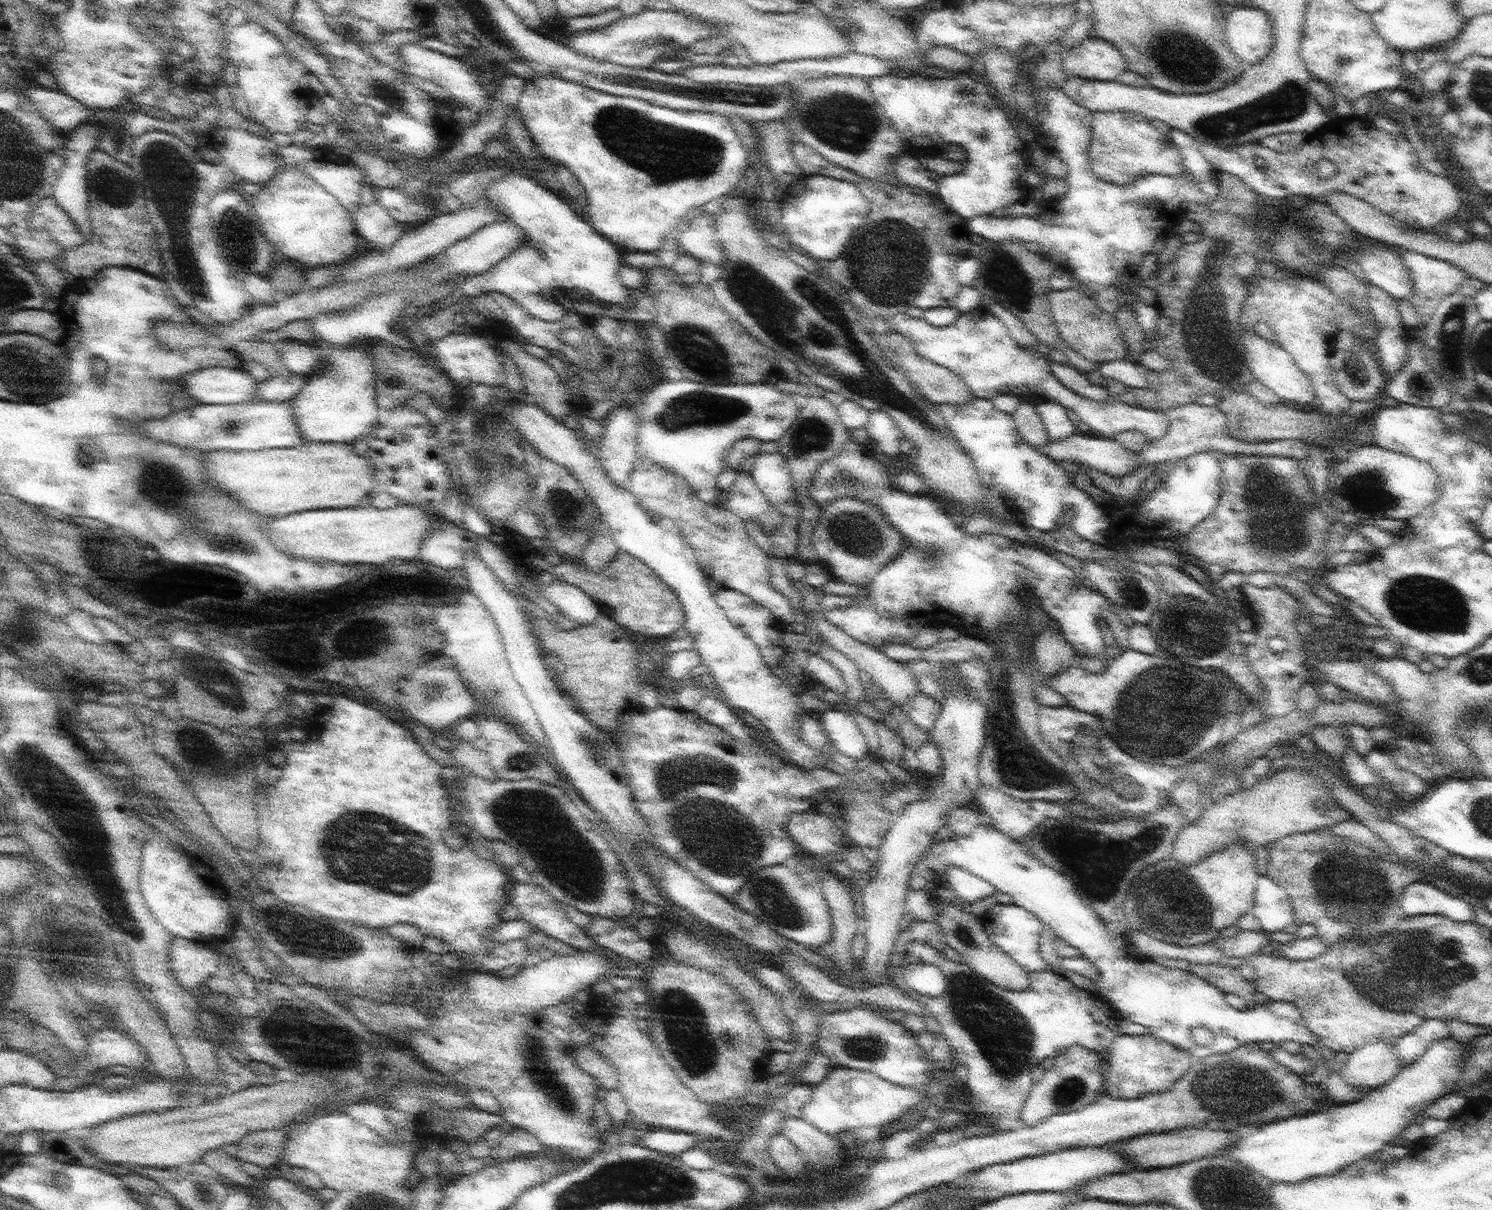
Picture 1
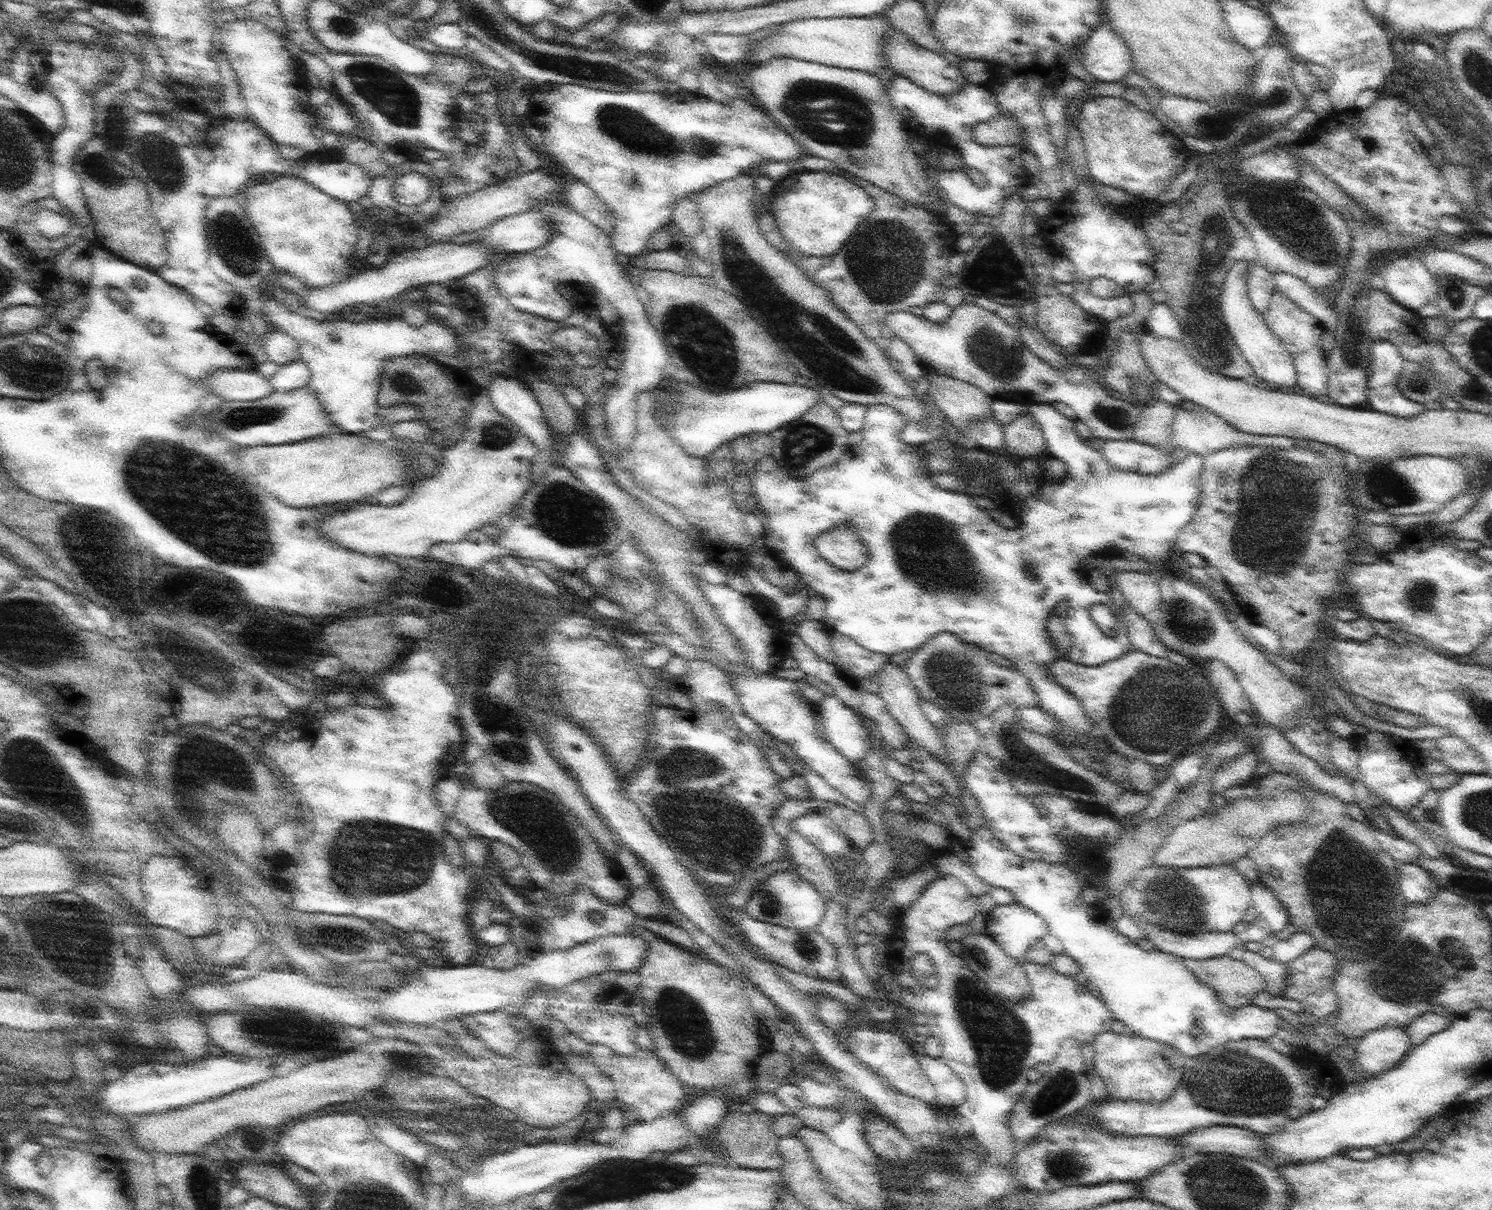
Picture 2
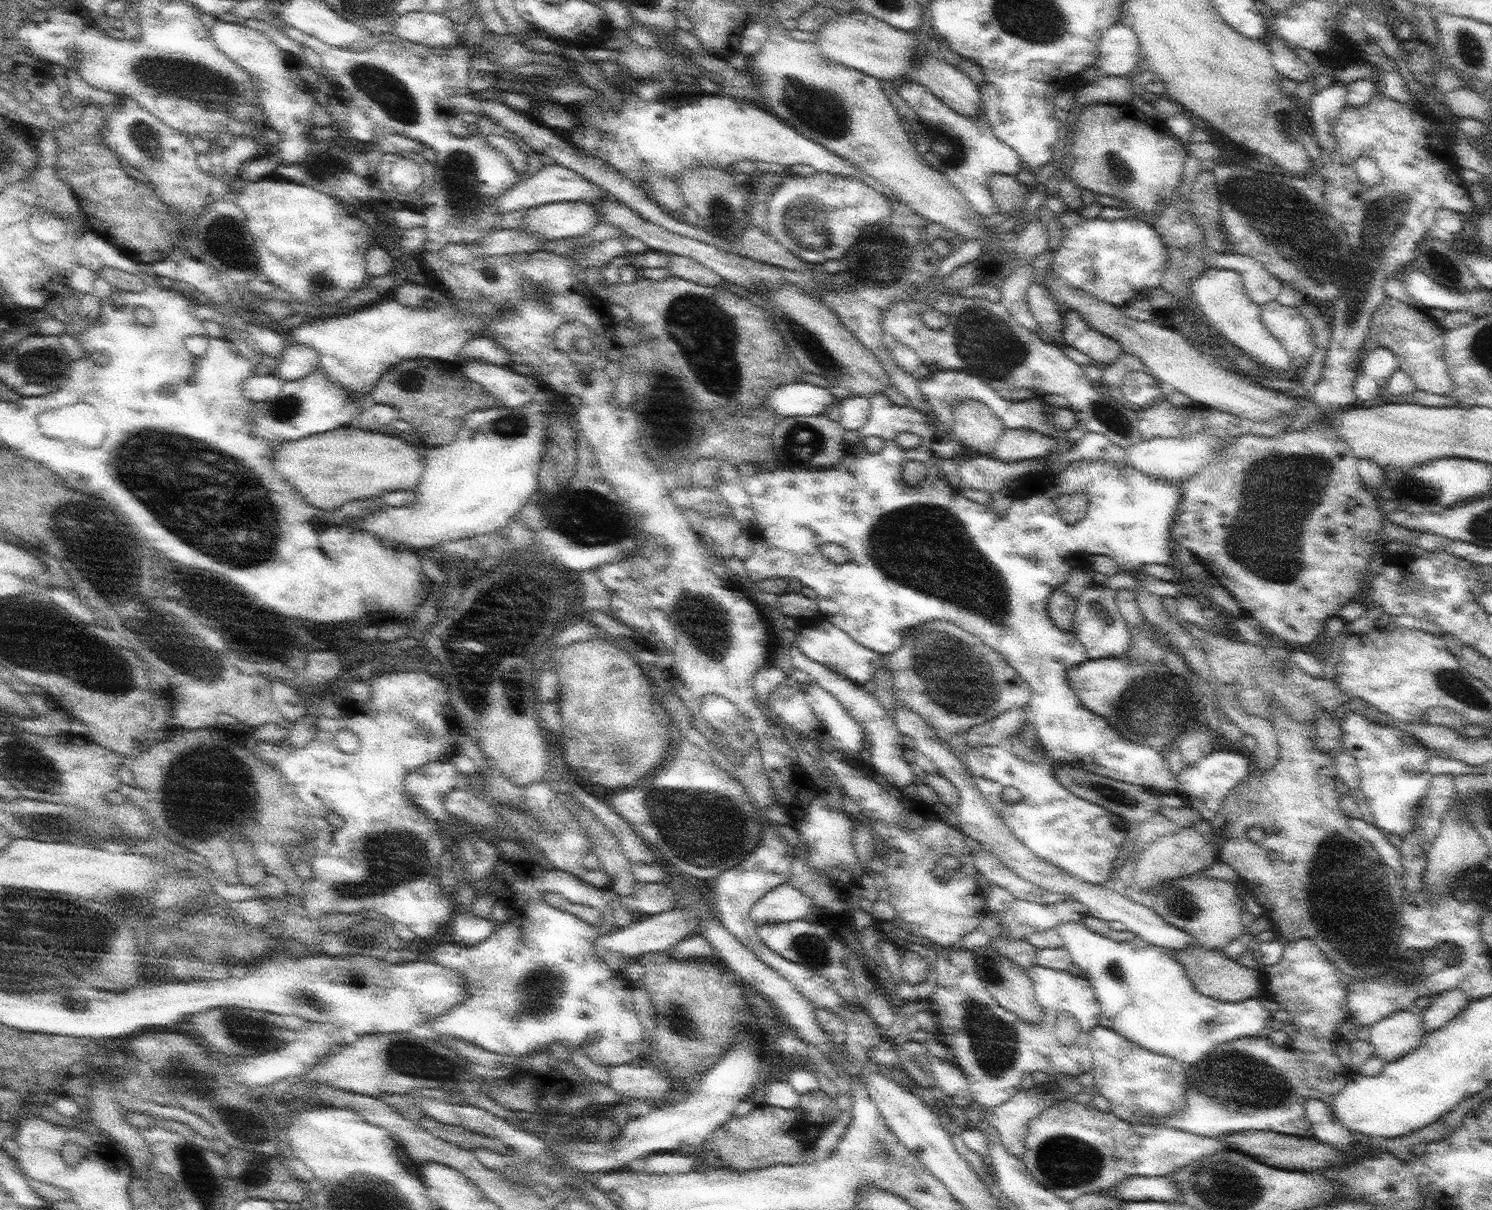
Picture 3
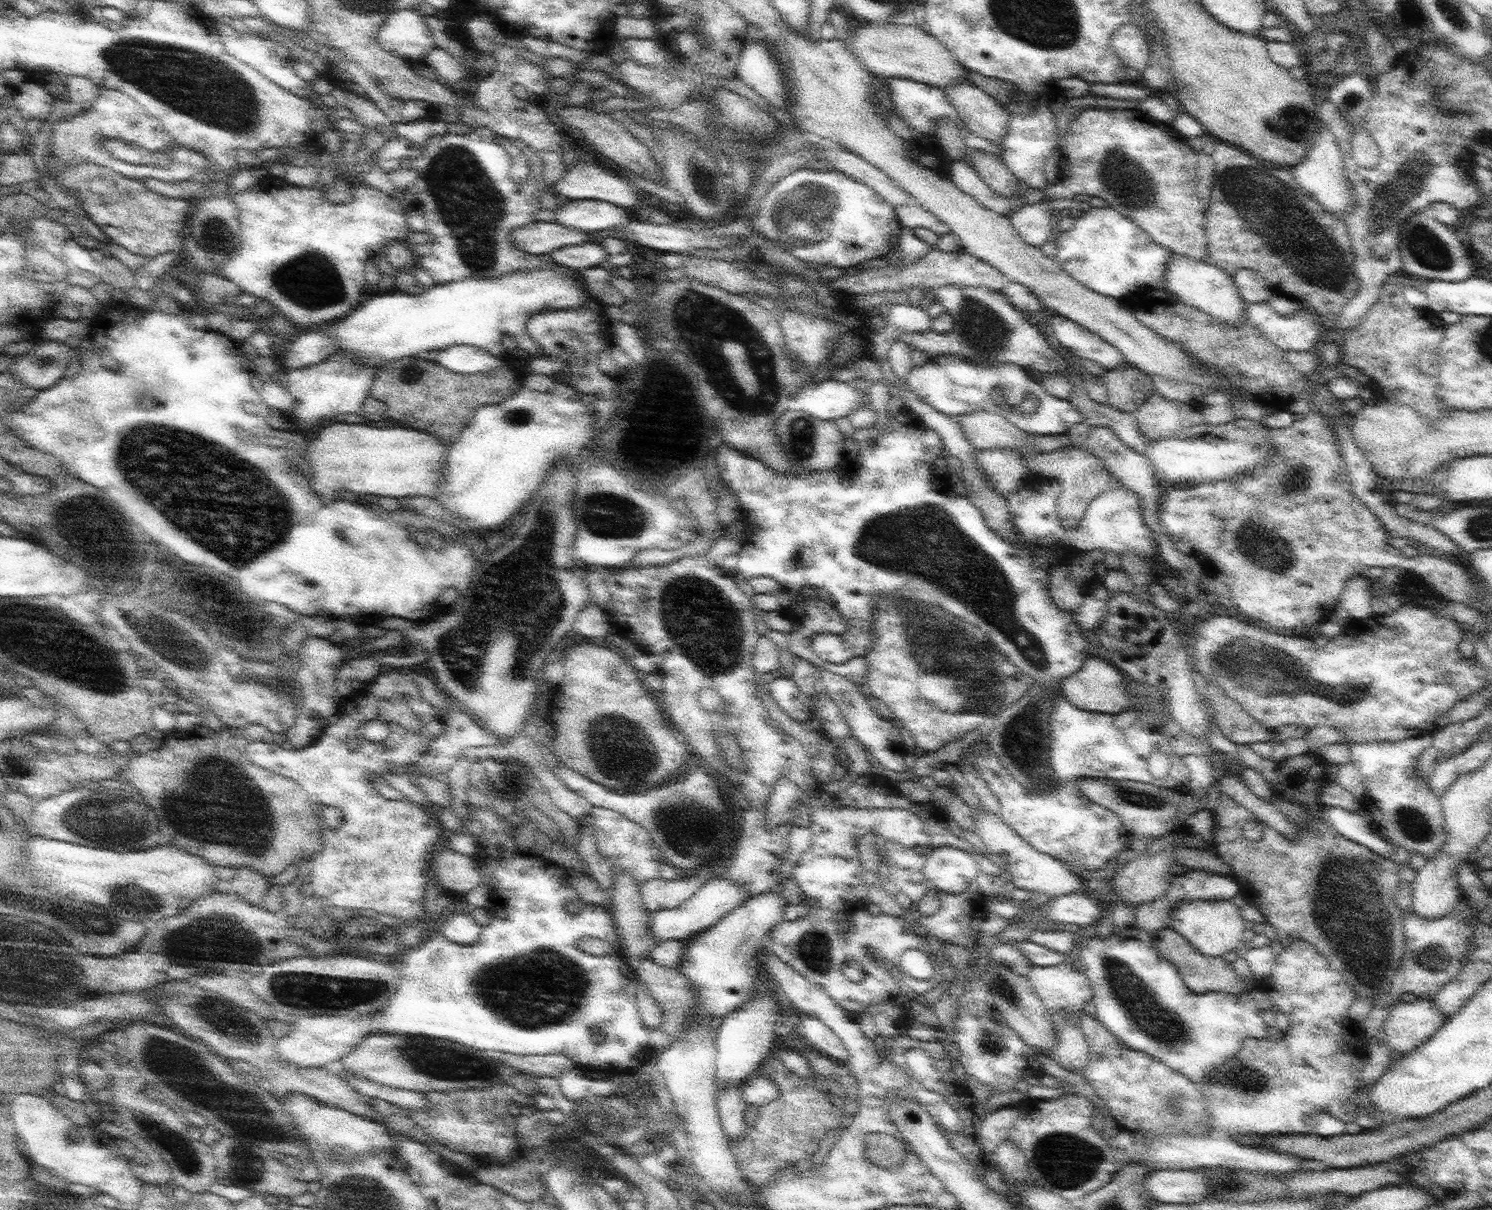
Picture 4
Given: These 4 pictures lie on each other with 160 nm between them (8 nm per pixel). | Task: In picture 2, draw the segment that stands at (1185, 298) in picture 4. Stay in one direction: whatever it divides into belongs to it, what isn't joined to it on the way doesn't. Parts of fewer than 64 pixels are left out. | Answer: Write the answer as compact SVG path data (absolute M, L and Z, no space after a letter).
M1239 260L1231 266L1230 274L1226 276L1226 282L1222 285L1219 294L1221 315L1227 330L1251 364L1260 383L1268 382L1282 390L1297 390L1297 372L1291 352L1286 348L1285 342L1270 330L1265 316L1254 308L1248 296L1248 267L1249 261L1246 260Z

